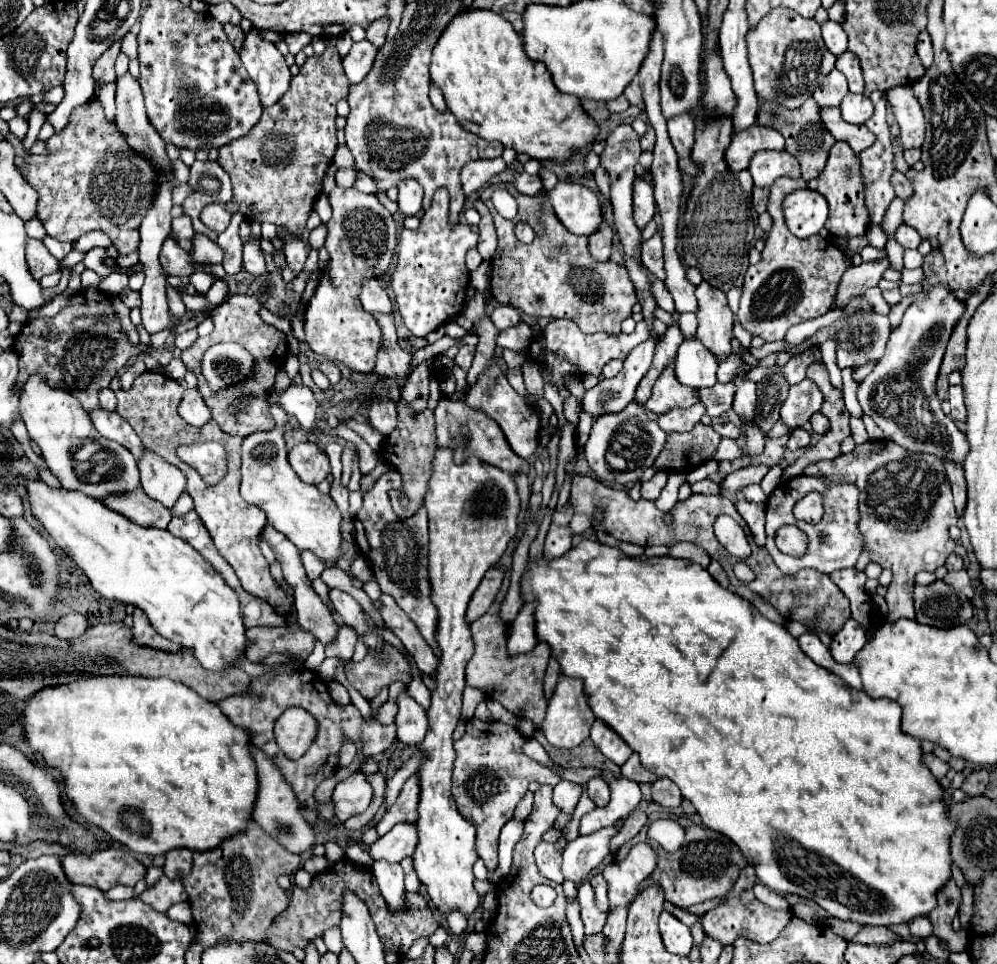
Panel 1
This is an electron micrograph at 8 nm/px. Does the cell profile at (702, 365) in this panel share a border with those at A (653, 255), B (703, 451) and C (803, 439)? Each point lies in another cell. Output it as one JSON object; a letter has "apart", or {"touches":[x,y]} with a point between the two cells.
{"A":"apart","B":"apart","C":"apart"}

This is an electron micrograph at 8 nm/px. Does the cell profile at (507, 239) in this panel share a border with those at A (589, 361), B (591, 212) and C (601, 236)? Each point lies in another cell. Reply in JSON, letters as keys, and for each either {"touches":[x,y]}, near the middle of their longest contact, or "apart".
{"A":{"touches":[585,332]},"B":{"touches":[563,224]},"C":{"touches":[591,254]}}

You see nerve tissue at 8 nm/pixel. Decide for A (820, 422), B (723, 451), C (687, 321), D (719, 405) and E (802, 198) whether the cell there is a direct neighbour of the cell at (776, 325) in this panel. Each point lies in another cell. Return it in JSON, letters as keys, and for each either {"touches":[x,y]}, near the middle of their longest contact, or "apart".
{"A":"apart","B":"apart","C":"apart","D":"apart","E":{"touches":[784,217]}}

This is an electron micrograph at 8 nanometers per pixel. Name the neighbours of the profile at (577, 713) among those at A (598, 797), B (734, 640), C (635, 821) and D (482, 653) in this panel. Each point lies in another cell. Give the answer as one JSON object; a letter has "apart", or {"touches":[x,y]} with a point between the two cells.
{"A":"apart","B":{"touches":[583,691]},"C":"apart","D":{"touches":[545,714]}}

